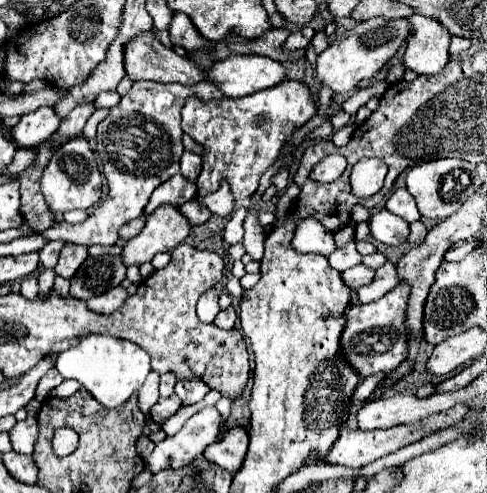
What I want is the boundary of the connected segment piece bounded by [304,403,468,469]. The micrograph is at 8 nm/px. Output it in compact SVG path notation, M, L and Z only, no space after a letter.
M456 405L444 413L434 413L432 417L428 419L422 419L420 423L414 423L414 425L398 425L398 427L390 427L390 429L374 429L374 431L362 431L362 429L356 429L356 431L348 431L348 429L340 429L340 435L336 439L336 443L332 445L332 449L326 453L326 457L308 457L308 461L304 463L304 467L310 467L310 465L344 465L344 467L350 467L350 469L360 469L380 457L386 457L410 443L416 443L420 439L424 439L426 435L430 433L436 433L440 429L446 429L446 427L452 427L456 423L462 421L462 417L466 415L468 411L468 405Z

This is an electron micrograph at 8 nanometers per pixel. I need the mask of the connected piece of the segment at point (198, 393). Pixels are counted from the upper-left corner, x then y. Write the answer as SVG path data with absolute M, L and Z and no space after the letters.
M198 377L180 379L176 383L176 395L184 401L184 405L192 405L192 403L202 401L208 391L210 391L208 385L204 385L204 381L200 381Z

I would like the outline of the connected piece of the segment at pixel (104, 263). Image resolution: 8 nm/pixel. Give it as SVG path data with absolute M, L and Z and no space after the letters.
M102 255L102 257L88 257L84 265L76 271L76 277L70 279L70 297L88 301L110 287L116 287L124 281L126 267L118 255Z

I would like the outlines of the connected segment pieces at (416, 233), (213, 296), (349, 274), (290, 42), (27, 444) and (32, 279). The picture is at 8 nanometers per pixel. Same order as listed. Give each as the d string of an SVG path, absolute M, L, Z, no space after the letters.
M416 221L416 223L412 223L410 225L410 235L408 235L408 243L422 243L422 239L426 237L426 233L428 233L428 229L424 227L424 223L422 221Z
M212 289L212 291L204 293L204 297L200 297L200 301L198 301L198 317L202 323L212 323L218 313L220 313L218 293Z
M360 263L360 265L352 267L352 269L346 269L342 273L342 279L350 289L360 289L362 285L368 285L374 279L374 269Z
M300 31L290 33L290 37L284 41L284 51L292 51L292 49L306 49L308 47L308 39L300 35Z
M26 417L25 420L18 421L16 427L10 431L12 448L19 453L32 453L36 437L38 437L36 417Z
M30 275L22 281L22 291L20 291L26 299L36 299L40 295L40 289L38 289L38 277L36 275Z

